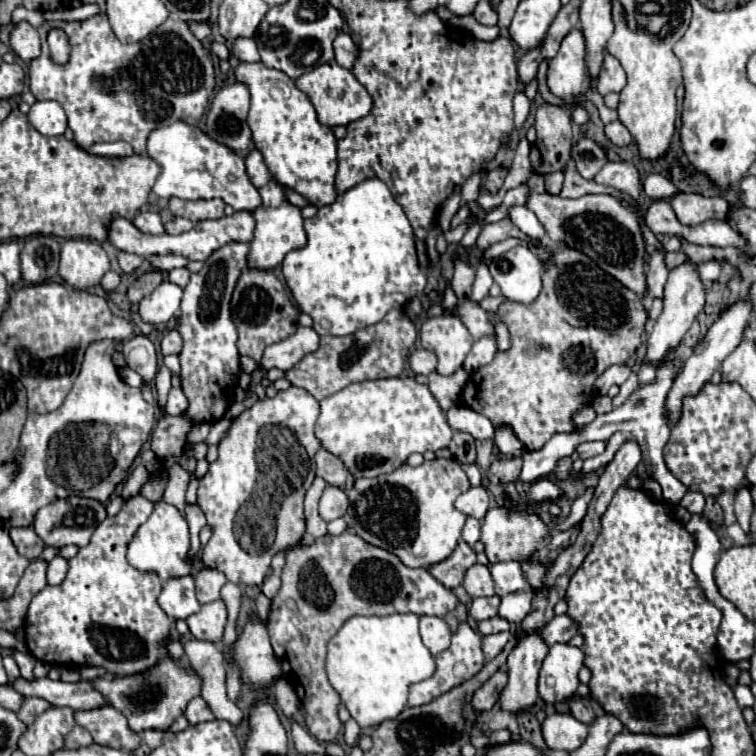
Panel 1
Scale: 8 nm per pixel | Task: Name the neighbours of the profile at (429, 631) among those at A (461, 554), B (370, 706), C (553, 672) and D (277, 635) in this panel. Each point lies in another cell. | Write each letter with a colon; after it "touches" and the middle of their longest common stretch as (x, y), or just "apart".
A: apart
B: touches (422, 639)
C: apart
D: touches (432, 615)

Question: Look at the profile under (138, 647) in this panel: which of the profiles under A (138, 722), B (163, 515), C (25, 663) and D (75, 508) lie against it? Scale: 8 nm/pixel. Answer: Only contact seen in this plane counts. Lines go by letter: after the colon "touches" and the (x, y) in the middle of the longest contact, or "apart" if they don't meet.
A: touches (139, 672)
B: touches (128, 545)
C: touches (31, 655)
D: touches (93, 532)

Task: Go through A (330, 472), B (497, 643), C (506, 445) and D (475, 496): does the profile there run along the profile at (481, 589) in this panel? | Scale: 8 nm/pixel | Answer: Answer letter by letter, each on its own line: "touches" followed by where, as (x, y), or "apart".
A: apart
B: apart
C: apart
D: apart

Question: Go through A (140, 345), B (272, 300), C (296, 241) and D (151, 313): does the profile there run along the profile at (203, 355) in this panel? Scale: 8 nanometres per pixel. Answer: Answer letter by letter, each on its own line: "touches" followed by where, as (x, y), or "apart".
A: apart
B: touches (230, 311)
C: touches (248, 254)
D: touches (180, 303)

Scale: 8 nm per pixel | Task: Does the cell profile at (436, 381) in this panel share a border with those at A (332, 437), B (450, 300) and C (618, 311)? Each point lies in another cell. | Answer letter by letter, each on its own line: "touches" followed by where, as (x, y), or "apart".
A: touches (435, 399)
B: apart
C: touches (462, 387)

